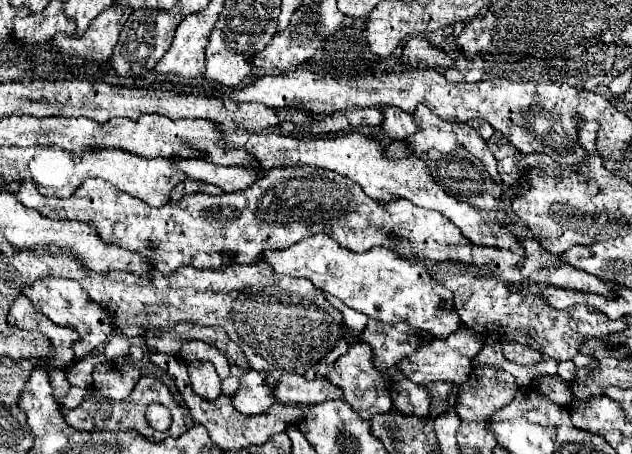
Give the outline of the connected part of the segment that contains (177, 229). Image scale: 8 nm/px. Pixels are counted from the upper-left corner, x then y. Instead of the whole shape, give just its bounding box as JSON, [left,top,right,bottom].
[16,167,616,361]

